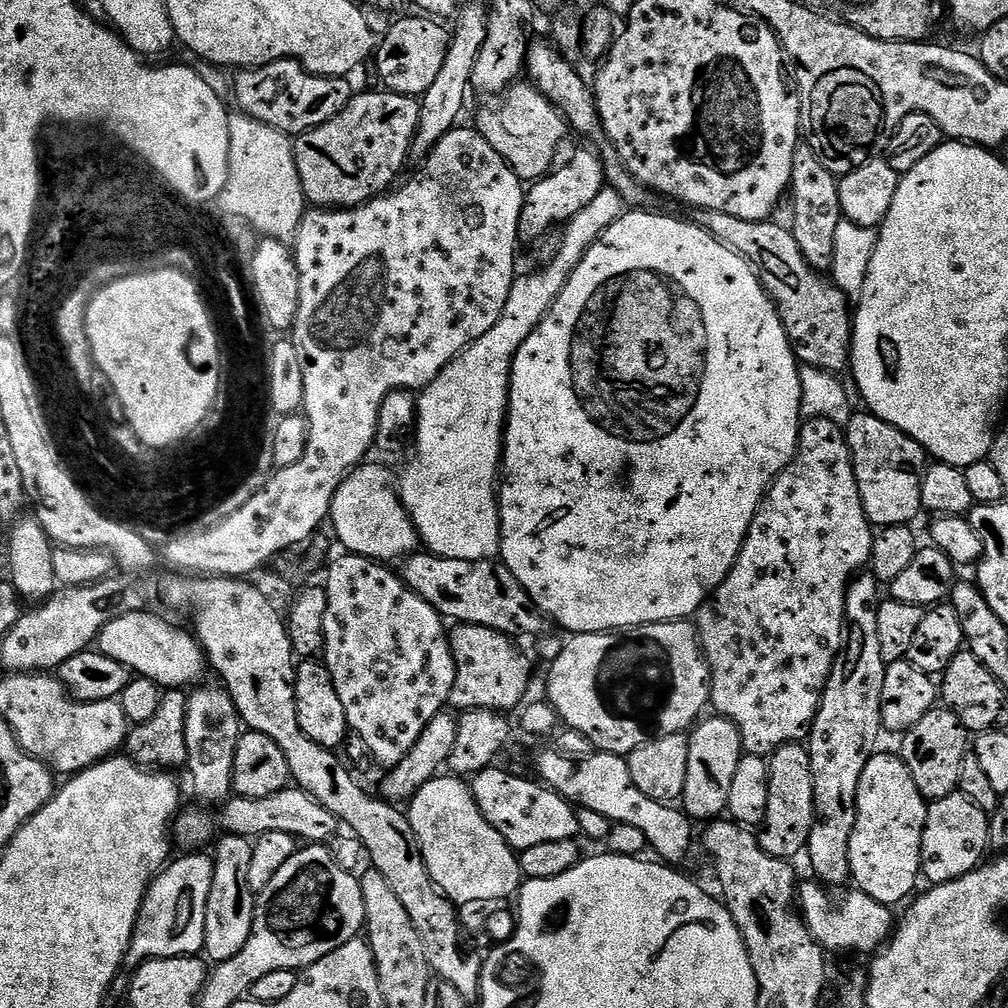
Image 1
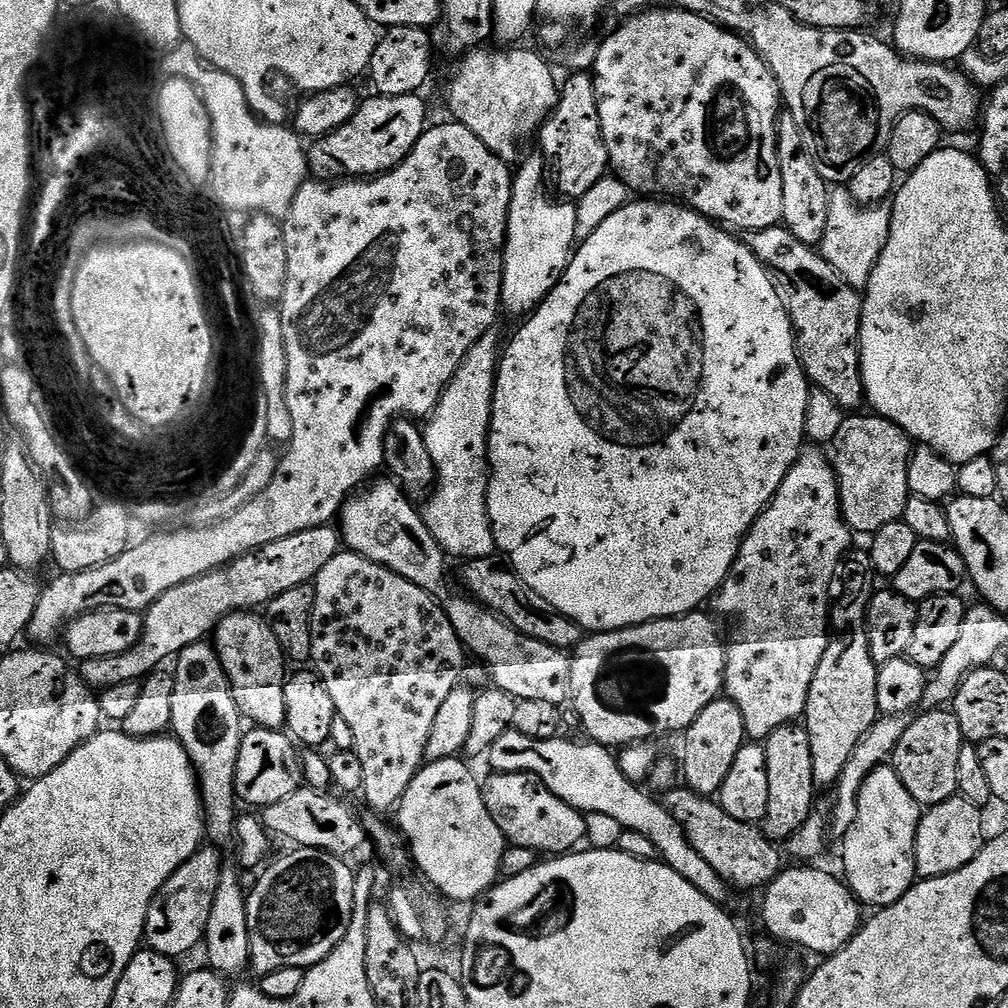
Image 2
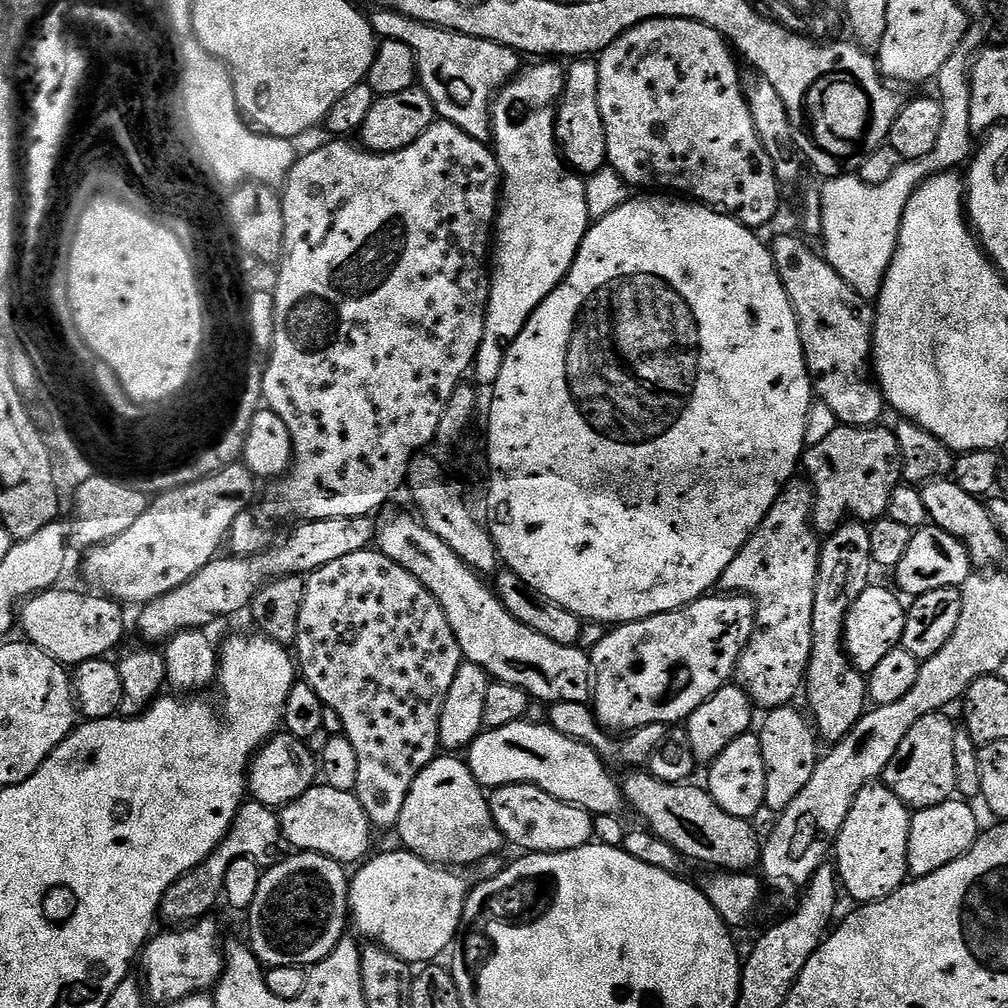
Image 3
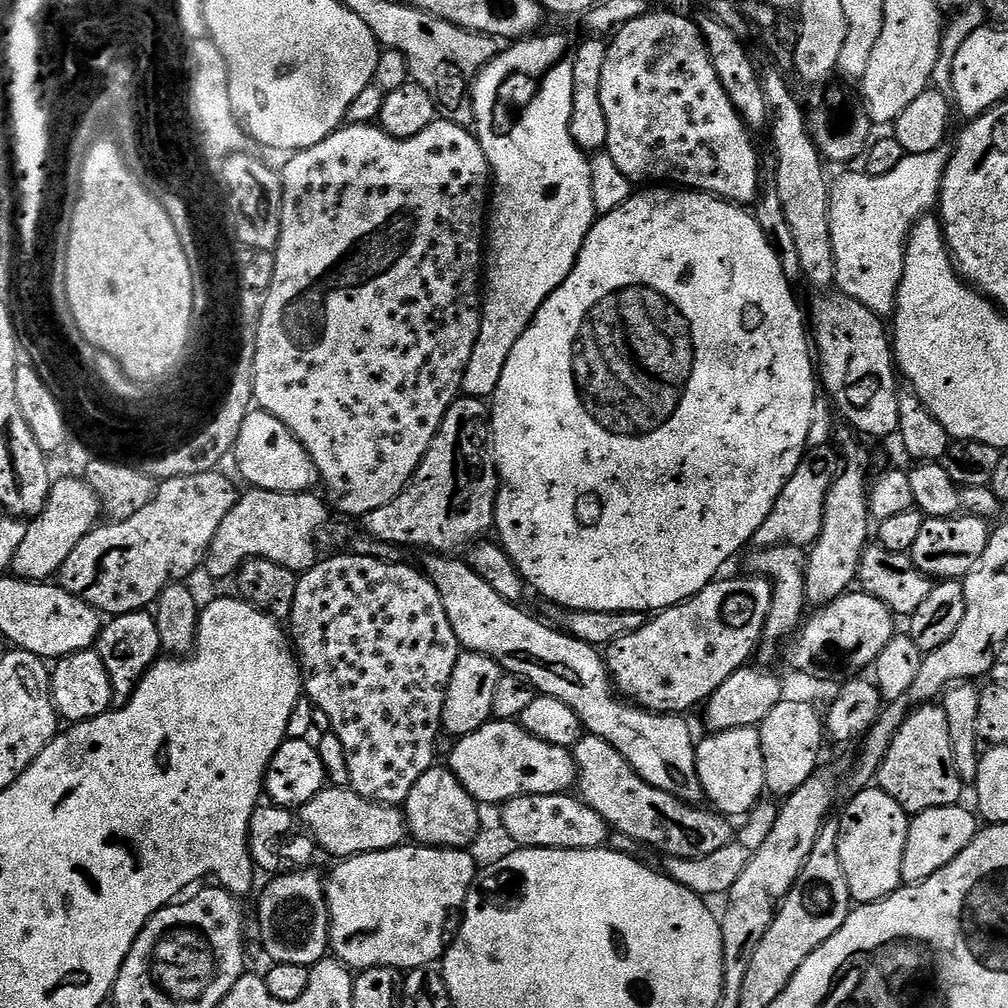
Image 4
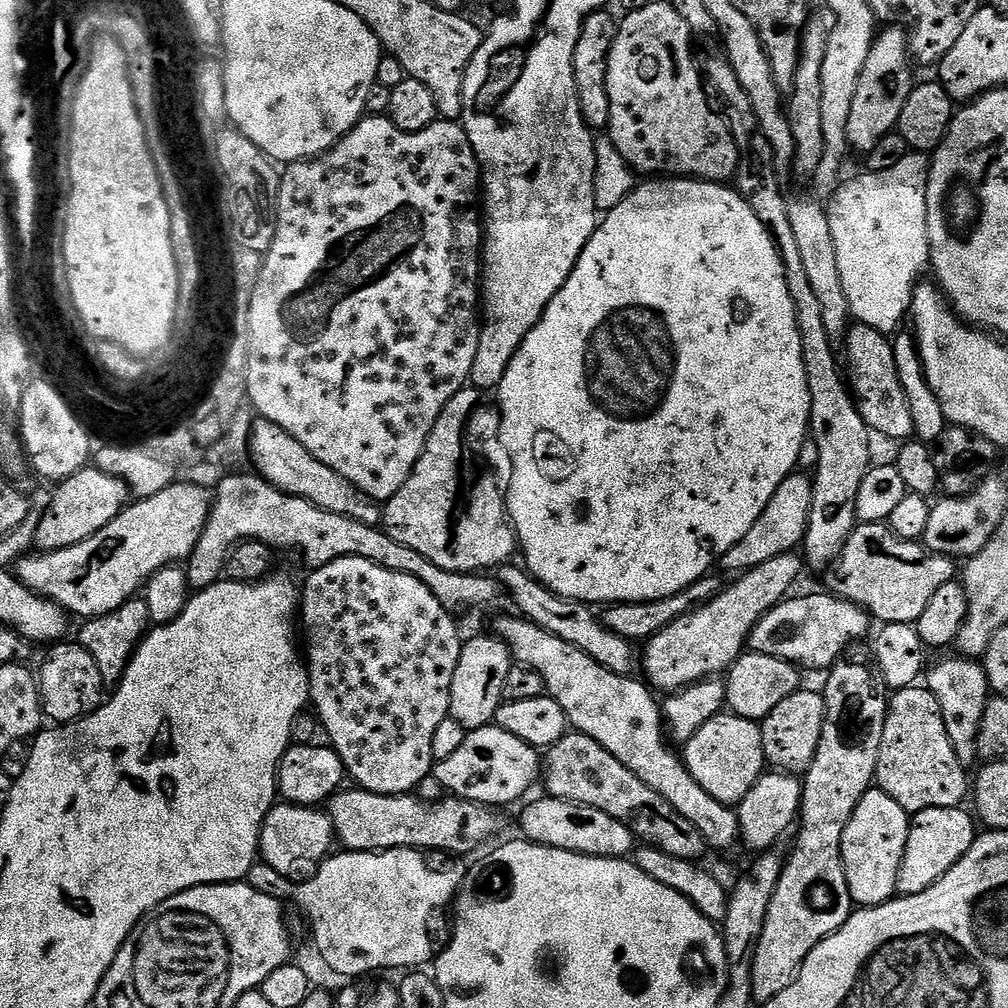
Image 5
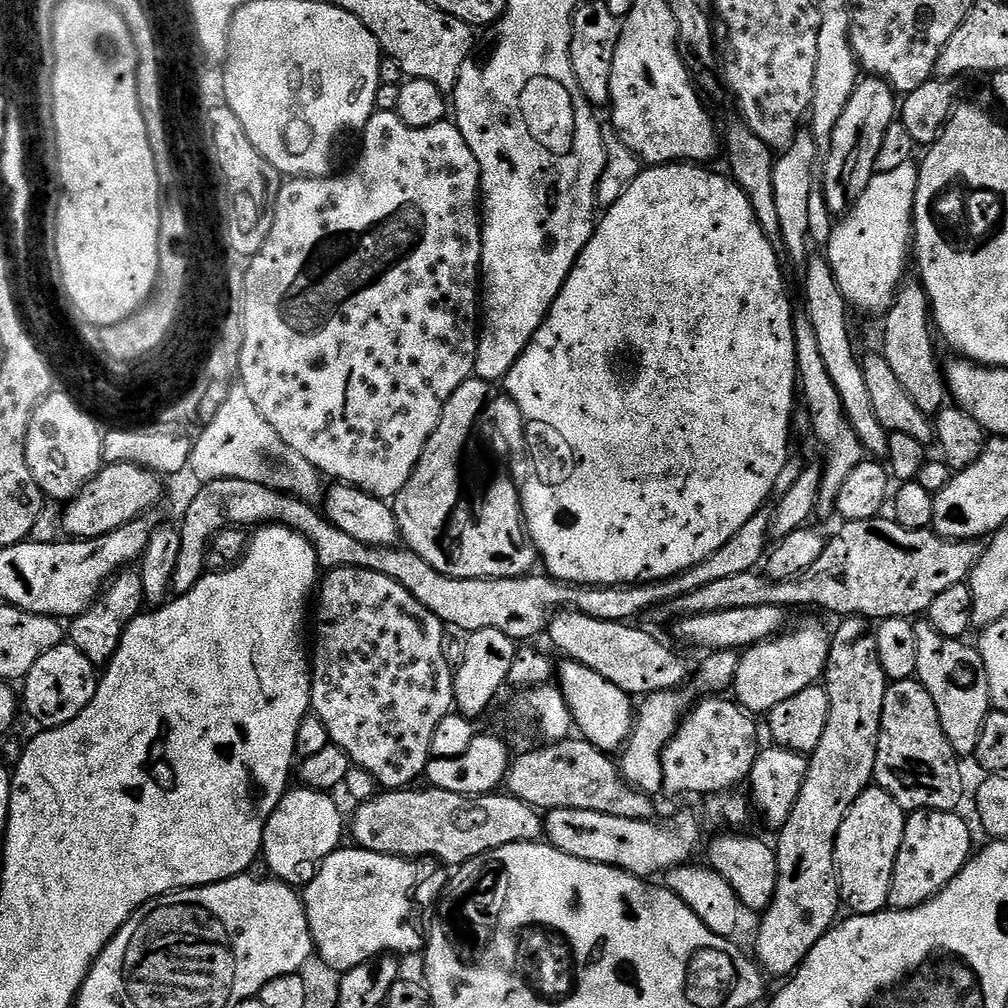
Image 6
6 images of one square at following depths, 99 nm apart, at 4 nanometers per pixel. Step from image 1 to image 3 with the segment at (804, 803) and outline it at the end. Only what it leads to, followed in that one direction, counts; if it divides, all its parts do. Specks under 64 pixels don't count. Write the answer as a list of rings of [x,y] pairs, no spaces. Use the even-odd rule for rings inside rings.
[[[796,706],[787,708],[773,708],[767,713],[764,725],[758,728],[760,745],[762,746],[762,758],[766,762],[766,798],[765,805],[773,808],[776,814],[783,812],[798,794],[810,782],[810,774],[814,774],[818,751],[818,736],[810,723],[809,717],[796,709]]]

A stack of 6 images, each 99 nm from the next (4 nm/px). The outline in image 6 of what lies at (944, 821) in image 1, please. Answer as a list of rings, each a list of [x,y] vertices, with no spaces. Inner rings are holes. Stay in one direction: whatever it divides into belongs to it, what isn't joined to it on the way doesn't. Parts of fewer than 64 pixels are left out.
[[[925,808],[922,812],[911,813],[904,821],[904,833],[902,834],[902,846],[898,850],[898,858],[894,862],[894,874],[890,882],[890,898],[888,908],[917,908],[920,904],[937,896],[943,888],[963,870],[973,855],[972,832],[968,829],[966,821],[960,817],[959,811],[939,812]]]

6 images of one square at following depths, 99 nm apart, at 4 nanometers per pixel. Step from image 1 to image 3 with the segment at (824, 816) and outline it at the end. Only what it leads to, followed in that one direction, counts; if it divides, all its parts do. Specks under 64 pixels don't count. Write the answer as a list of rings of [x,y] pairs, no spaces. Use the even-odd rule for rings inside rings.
[[[845,522],[820,545],[820,569],[814,590],[814,642],[808,659],[806,696],[808,692],[807,711],[821,741],[846,738],[870,704],[865,673],[852,665],[844,646],[844,623],[850,606],[873,583],[868,529],[864,522]]]

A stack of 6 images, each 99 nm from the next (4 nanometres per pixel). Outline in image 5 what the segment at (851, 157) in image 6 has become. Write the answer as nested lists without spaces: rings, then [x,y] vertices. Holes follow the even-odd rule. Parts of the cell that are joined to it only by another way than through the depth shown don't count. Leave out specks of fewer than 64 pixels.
[[[888,26],[875,37],[866,64],[862,67],[858,78],[858,88],[855,91],[853,105],[850,111],[848,126],[849,141],[881,140],[887,132],[893,131],[899,125],[902,106],[906,106],[906,98],[910,98],[914,87],[912,80],[913,65],[906,59],[906,32],[900,26]]]

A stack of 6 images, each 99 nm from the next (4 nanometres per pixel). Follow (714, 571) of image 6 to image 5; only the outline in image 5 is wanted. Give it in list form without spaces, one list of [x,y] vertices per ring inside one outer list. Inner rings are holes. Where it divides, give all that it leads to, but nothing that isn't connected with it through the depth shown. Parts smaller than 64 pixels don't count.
[[[244,474],[225,475],[216,492],[214,488],[208,520],[192,555],[186,561],[189,589],[199,590],[216,583],[221,579],[228,553],[245,540],[257,540],[273,550],[293,548],[300,552],[309,569],[326,566],[339,556],[357,556],[386,570],[410,574],[427,586],[430,594],[434,594],[434,598],[438,598],[438,602],[442,602],[442,606],[453,614],[464,612],[467,608],[488,608],[502,596],[499,583],[491,575],[442,570],[434,566],[430,558],[422,558],[418,550],[410,550],[410,546],[394,542],[394,538],[390,538],[390,534],[383,527],[363,524],[348,516],[330,514],[308,500],[279,492],[259,474],[242,475]],[[804,474],[788,476],[774,490],[774,498],[762,510],[758,522],[750,526],[750,530],[725,556],[720,557],[719,567],[724,567],[731,574],[743,574],[750,568],[762,566],[762,562],[770,562],[787,552],[796,552],[804,543],[804,535],[808,529],[810,506],[812,505],[812,480]]]

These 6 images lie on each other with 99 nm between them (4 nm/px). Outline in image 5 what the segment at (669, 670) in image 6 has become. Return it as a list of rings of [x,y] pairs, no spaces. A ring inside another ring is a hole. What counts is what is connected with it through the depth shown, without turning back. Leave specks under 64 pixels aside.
[[[509,562],[495,569],[494,576],[501,589],[516,603],[516,608],[523,619],[537,624],[542,630],[562,638],[562,642],[570,642],[578,650],[582,650],[598,666],[610,670],[619,676],[627,676],[632,668],[633,645],[626,638],[606,630],[603,619],[596,616],[587,604],[580,604],[577,600],[567,600],[554,594],[545,584],[539,584],[523,567],[515,568],[515,563]]]

